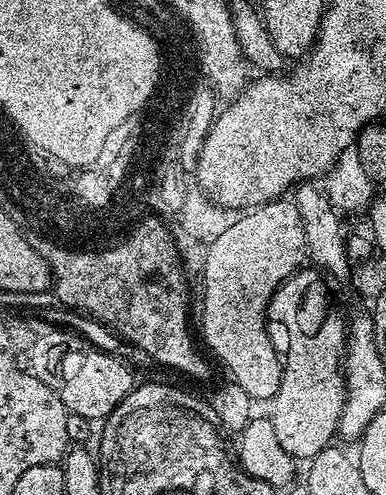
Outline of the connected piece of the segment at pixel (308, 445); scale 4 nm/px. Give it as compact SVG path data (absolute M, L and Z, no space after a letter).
M301 267L299 272L295 272L285 284L276 289L270 305L271 311L280 315L280 320L288 331L288 353L285 351L282 356L284 373L282 382L270 401L270 419L282 450L286 450L286 454L290 454L297 462L311 461L313 456L317 456L323 448L329 447L335 441L332 439L337 439L339 419L344 406L345 377L342 365L349 325L346 317L332 305L332 296L323 279L325 277L315 267Z

